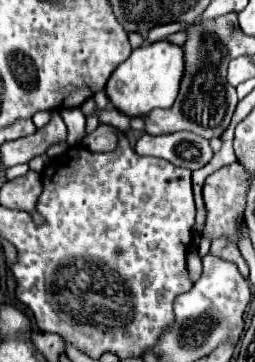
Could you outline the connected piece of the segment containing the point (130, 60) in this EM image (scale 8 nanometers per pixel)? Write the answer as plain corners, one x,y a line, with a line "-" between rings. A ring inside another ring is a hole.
166,40
154,42
132,50
132,54
112,72
106,84
106,94
112,106
122,114
126,114
128,118
138,118
138,116
144,118
154,108
170,108
174,104
182,74
184,74
182,48

